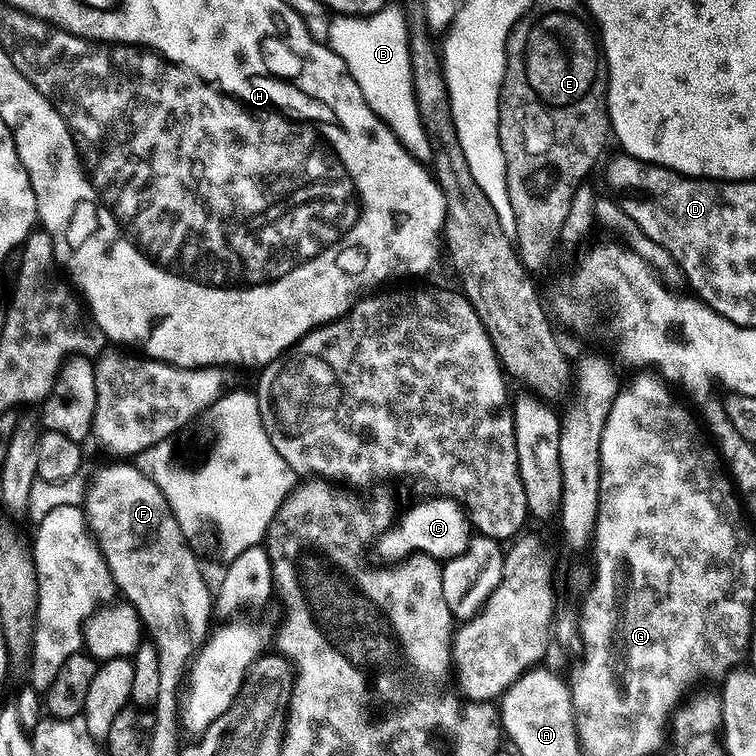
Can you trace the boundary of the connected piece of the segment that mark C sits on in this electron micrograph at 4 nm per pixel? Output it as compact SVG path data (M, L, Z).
M431 498L400 512L398 519L374 540L376 552L384 562L399 562L413 554L435 556L443 562L462 554L470 539L470 521L467 513L454 500Z

